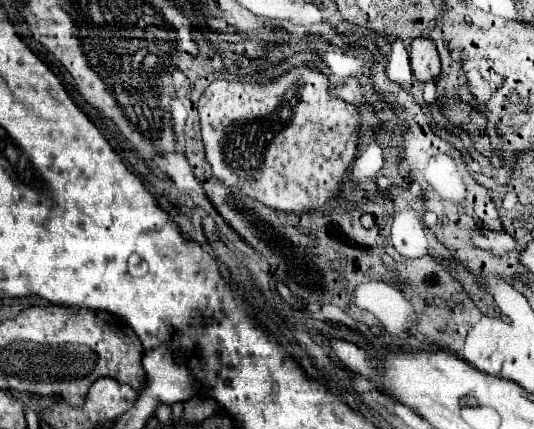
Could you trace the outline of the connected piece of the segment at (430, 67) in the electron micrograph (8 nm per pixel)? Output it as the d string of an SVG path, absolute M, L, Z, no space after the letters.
M415 37L409 47L409 57L411 57L411 69L419 81L435 79L439 75L439 71L441 71L439 55L437 55L437 47L431 39Z

